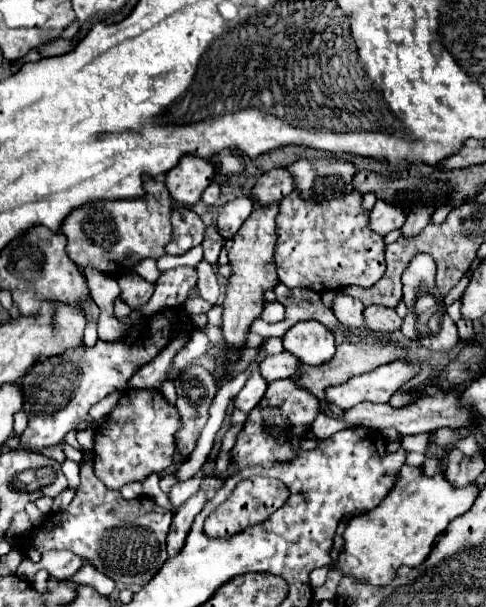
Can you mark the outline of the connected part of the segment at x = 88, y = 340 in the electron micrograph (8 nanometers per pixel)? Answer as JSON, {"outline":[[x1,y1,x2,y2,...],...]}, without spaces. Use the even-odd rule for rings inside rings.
{"outline":[[89,320,85,330,83,330,83,342,87,346,93,346,97,342,97,322,95,320]]}

